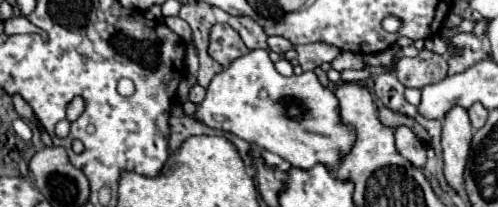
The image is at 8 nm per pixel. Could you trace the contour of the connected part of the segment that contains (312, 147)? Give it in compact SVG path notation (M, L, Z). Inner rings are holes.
M264 49L250 51L238 57L236 61L232 61L222 73L218 73L212 79L202 103L192 103L192 101L184 103L184 113L196 121L206 123L208 127L234 133L248 143L254 143L270 153L276 153L282 159L286 159L290 165L300 169L308 169L308 167L314 167L316 163L324 163L330 171L334 171L336 163L340 163L340 155L344 155L344 151L352 147L352 129L344 127L338 119L336 95L320 85L314 71L282 77L274 69L274 63L270 61ZM290 109L296 109L296 115L290 115Z

